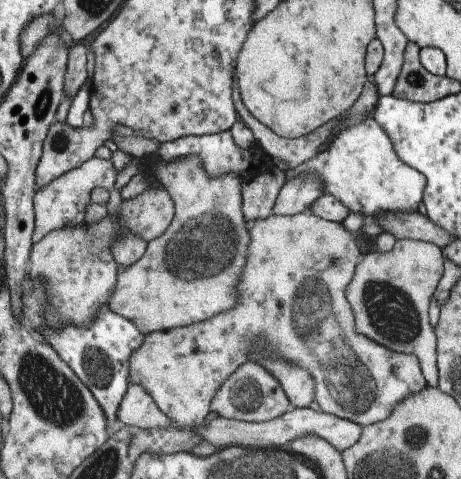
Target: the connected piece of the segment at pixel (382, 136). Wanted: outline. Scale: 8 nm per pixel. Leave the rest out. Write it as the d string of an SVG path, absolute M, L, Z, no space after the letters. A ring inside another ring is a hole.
M373 114L368 115L360 122L344 124L330 140L326 150L313 156L302 164L285 170L285 179L290 181L299 176L317 177L321 182L321 191L324 195L332 195L339 200L348 210L349 214L360 214L363 218L361 229L358 233L366 239L374 240L386 232L377 221L379 215L384 213L414 213L418 212L418 204L423 201L423 192L427 185L426 177L414 167L408 166L395 151L391 136L377 123Z

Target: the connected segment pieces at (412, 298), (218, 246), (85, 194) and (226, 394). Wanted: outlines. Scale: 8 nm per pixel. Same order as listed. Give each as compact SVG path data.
M396 239L394 246L385 253L368 252L356 265L351 283L345 290L345 297L351 304L355 316L355 331L371 338L374 342L397 353L417 356L422 364L422 374L427 386L438 387L439 368L437 367L437 334L430 325L428 305L433 298L445 267L441 248L428 241L416 239Z
M197 157L156 165L154 172L175 206L171 225L164 234L147 243L140 260L127 267L118 266L117 281L108 304L112 312L135 324L144 335L194 324L232 308L236 304L237 282L250 240L250 224L242 212L242 182L238 177L224 175L220 179L209 179Z
M94 156L84 161L84 164L40 187L33 196L35 227L32 242L39 243L49 232L79 227L84 224L85 214L91 203L91 192L96 187L110 191L114 186L116 177L117 170L111 161Z
M252 361L239 366L216 391L211 402L211 411L218 412L220 417L255 423L278 418L293 408L279 380L268 369Z

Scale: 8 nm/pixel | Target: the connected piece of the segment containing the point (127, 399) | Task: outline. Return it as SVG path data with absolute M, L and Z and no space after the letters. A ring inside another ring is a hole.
M129 383L126 394L121 400L117 418L119 418L124 424L130 427L138 427L141 429L170 429L179 427L174 426L173 420L166 416L158 405L154 402L154 399L146 392L142 385L135 385L134 383Z

